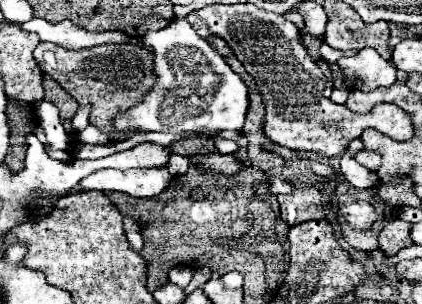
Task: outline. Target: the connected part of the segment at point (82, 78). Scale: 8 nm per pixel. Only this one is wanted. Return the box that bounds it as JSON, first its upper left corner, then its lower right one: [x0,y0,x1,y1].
[33,43,155,131]

